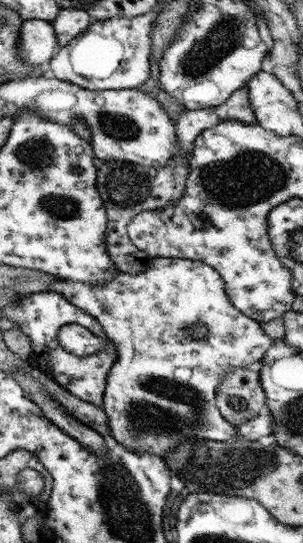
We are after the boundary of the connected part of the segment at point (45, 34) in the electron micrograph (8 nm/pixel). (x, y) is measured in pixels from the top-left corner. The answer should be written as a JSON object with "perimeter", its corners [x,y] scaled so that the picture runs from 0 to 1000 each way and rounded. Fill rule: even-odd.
{"perimeter":[[[89,35],[66,63],[66,110],[83,123],[158,120],[182,103],[195,68],[172,39]]]}

